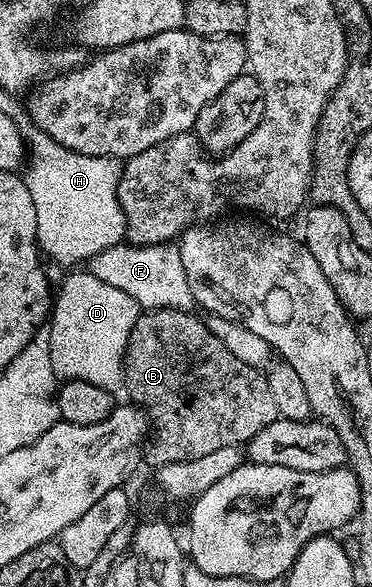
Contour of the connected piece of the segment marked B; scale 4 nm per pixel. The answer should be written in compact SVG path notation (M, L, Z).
M151 309L142 312L135 327L131 327L125 348L123 389L129 392L128 400L144 409L149 419L151 436L143 450L143 461L150 467L203 459L203 455L211 455L223 447L244 446L279 417L275 399L271 399L268 376L243 363L243 359L235 359L194 313L184 309Z

